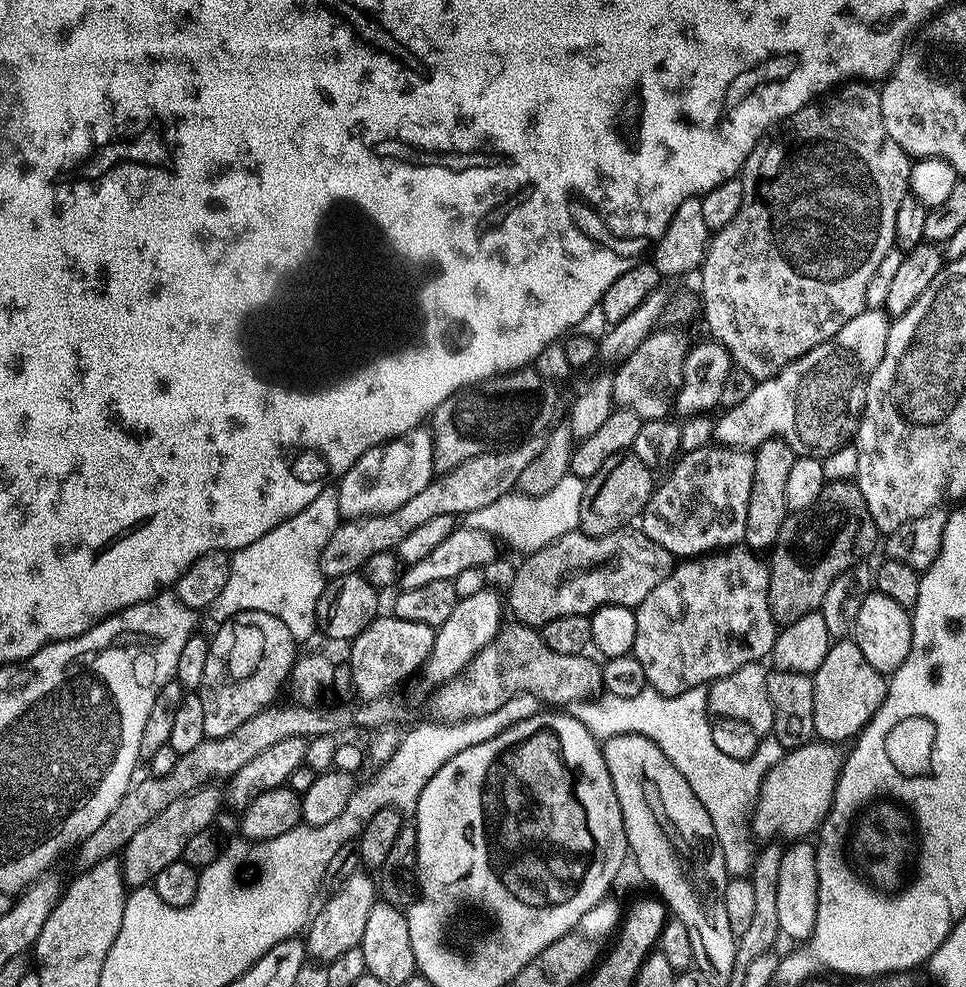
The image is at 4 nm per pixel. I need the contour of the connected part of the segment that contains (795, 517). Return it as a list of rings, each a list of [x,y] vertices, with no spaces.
[[[829,480],[818,502],[805,512],[794,512],[784,520],[780,536],[771,549],[768,569],[770,614],[777,625],[798,622],[806,614],[819,612],[830,582],[868,552],[871,536],[877,535],[876,524],[866,510],[866,498],[852,480]]]

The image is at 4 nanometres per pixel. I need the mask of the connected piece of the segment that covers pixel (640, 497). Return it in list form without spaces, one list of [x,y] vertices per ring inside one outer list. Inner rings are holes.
[[[631,450],[614,454],[614,458],[606,458],[606,462],[599,468],[598,474],[594,474],[590,479],[584,481],[584,493],[582,494],[581,516],[579,531],[585,532],[587,536],[605,536],[611,532],[621,531],[625,526],[637,519],[643,513],[644,507],[647,506],[648,500],[654,491],[653,469],[642,462]]]

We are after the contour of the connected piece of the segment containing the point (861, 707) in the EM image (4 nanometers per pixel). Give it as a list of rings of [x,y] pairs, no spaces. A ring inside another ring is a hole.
[[[840,638],[812,676],[814,686],[814,730],[824,742],[851,741],[860,735],[872,720],[872,715],[884,705],[888,693],[885,673],[874,670],[858,650],[855,639]]]

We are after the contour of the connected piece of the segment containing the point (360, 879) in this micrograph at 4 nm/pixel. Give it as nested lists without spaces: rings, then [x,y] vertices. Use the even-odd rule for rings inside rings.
[[[367,871],[355,872],[341,888],[335,889],[332,896],[324,905],[315,909],[310,923],[306,929],[306,952],[309,957],[321,960],[326,966],[338,954],[351,948],[360,946],[360,939],[366,930],[366,917],[370,914],[370,906],[374,906],[378,899],[378,884]],[[308,936],[308,938],[307,938]]]

